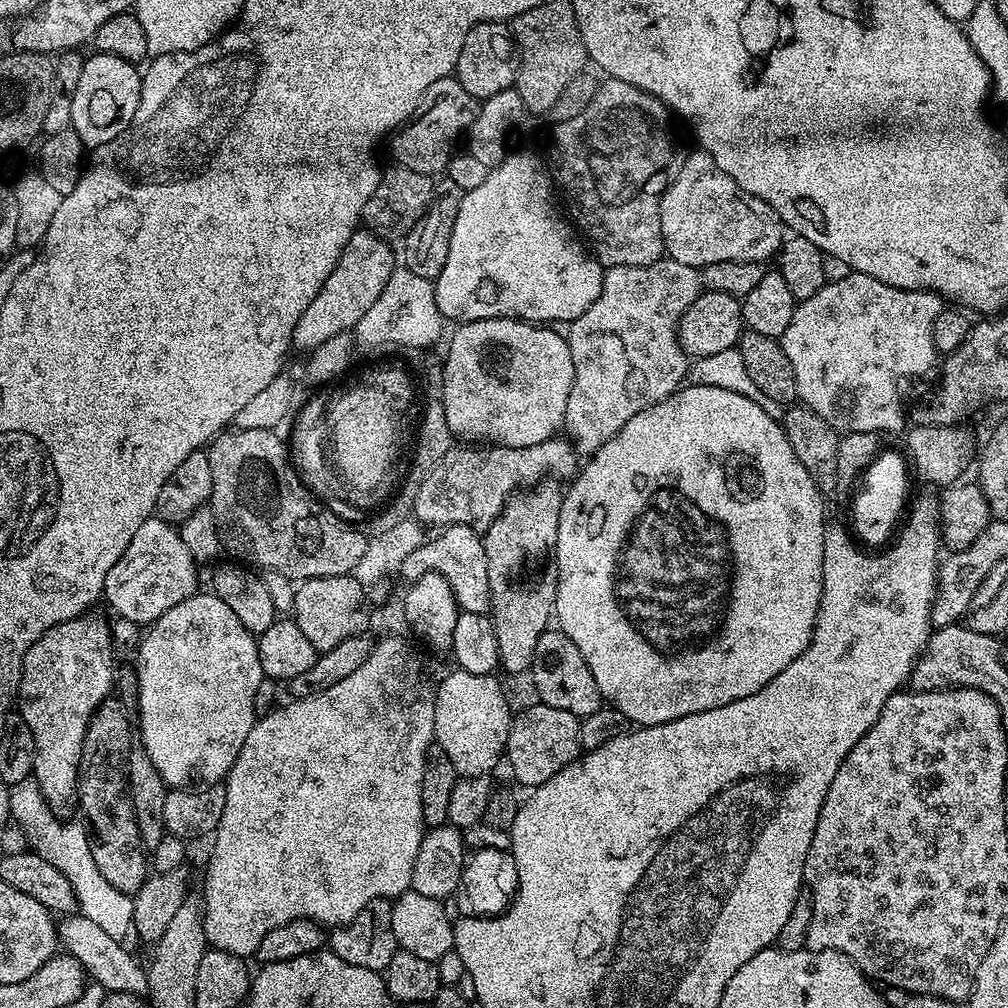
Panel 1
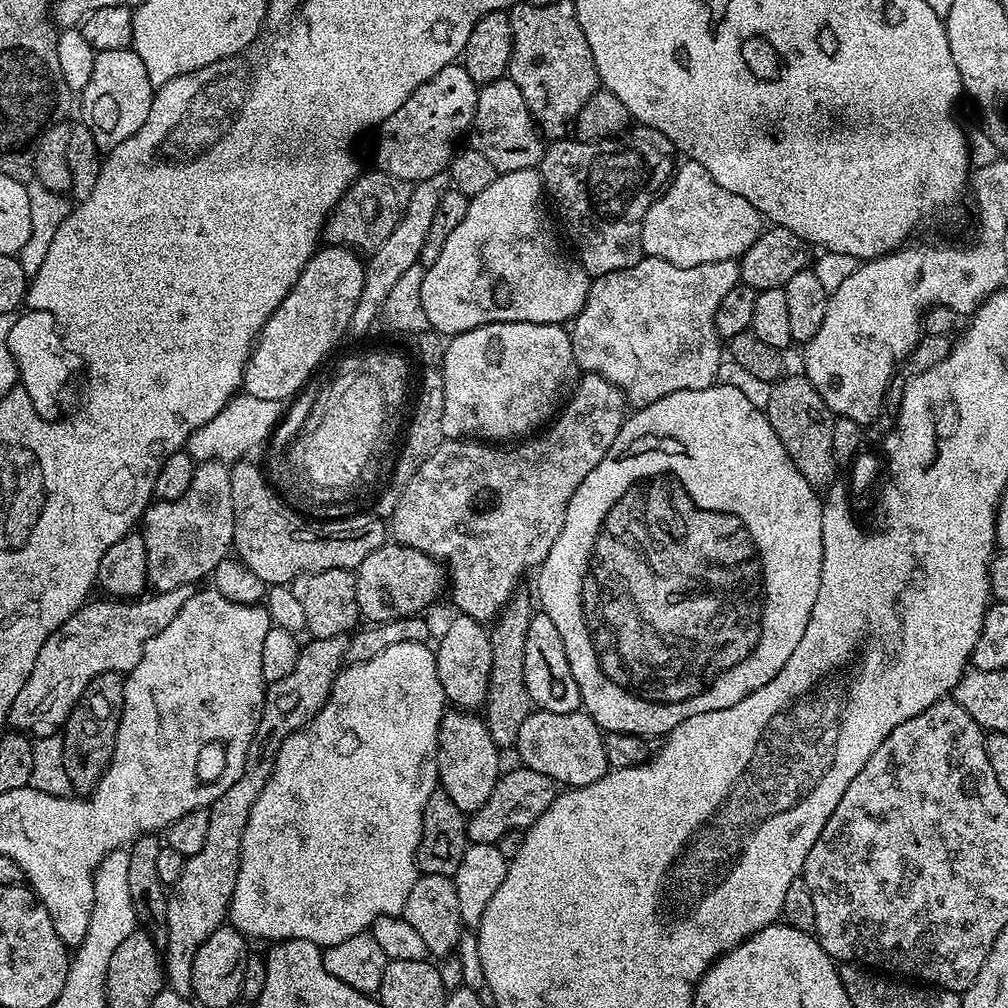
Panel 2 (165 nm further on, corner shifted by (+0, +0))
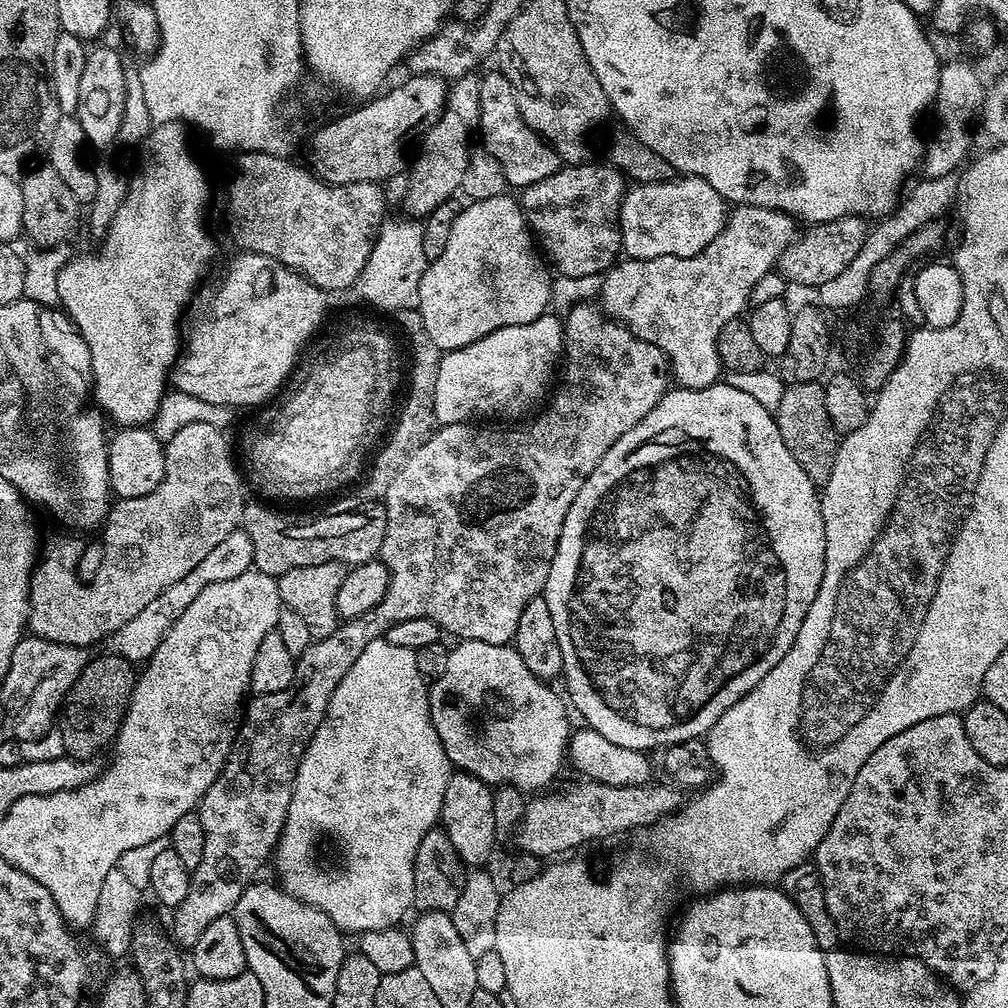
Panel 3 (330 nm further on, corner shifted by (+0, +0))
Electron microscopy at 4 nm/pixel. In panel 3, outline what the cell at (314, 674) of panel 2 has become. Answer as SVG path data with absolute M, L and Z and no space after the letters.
M595 303L592 304L576 304L569 310L568 317L566 315L563 317L564 354L562 375L559 377L558 387L555 389L556 397L554 397L554 392L551 397L552 405L533 422L532 428L516 428L520 426L475 428L477 425L472 422L445 424L437 427L429 440L422 446L418 446L418 450L412 455L410 462L406 462L406 466L402 466L402 470L398 470L394 482L390 482L390 490L386 490L383 499L386 510L386 534L382 538L379 559L383 560L385 566L388 567L388 589L382 602L378 606L374 606L374 610L366 610L366 614L362 614L358 618L343 621L334 634L321 640L313 640L312 645L297 659L296 677L286 690L278 690L278 694L253 695L247 701L240 730L236 734L236 742L232 745L232 752L224 764L224 769L214 782L214 786L210 786L210 790L206 790L206 794L198 805L202 830L206 834L206 847L202 850L202 862L198 862L198 866L191 869L192 881L190 890L186 893L186 899L171 913L170 936L181 949L191 950L194 942L198 942L198 938L206 931L206 926L210 926L210 922L215 922L217 918L231 913L232 909L236 907L240 895L245 892L249 884L257 879L256 871L263 866L264 859L267 856L269 859L273 855L276 843L280 840L280 832L286 822L298 766L306 754L306 746L310 746L310 738L314 738L314 730L318 730L318 726L326 714L326 706L330 706L330 698L334 694L338 682L342 682L342 678L346 678L346 670L350 670L350 666L354 666L354 661L361 656L362 650L366 650L366 646L370 646L370 642L387 637L390 626L398 626L398 622L410 622L410 618L430 618L430 622L434 622L440 627L441 633L448 635L449 632L450 635L456 636L455 638L460 640L477 640L478 642L506 645L511 645L515 641L518 618L522 618L522 610L526 610L526 602L530 602L544 591L546 578L550 574L550 566L554 562L554 554L558 550L558 538L562 534L566 514L570 514L570 506L574 506L574 498L578 498L578 490L582 490L586 478L590 478L590 474L594 474L594 466L598 466L598 462L602 462L606 450L610 450L610 446L614 446L614 442L618 442L618 438L622 438L622 434L626 434L626 430L634 430L634 426L638 426L638 422L642 422L642 418L646 418L646 414L650 414L650 410L654 410L654 406L658 406L658 402L670 388L670 369L668 357L665 356L664 351L658 345L638 338L626 325L620 323L619 320L612 319L611 316L604 315Z

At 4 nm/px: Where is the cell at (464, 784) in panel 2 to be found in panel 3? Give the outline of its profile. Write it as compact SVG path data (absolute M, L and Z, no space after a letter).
M456 770L449 775L446 794L442 798L439 823L454 844L458 858L466 866L484 866L492 856L492 847L498 843L492 793L493 789L489 785L468 772Z

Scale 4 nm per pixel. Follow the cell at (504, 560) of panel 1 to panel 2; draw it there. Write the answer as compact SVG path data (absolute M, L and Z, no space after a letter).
M520 594L508 601L508 607L496 617L490 628L492 661L488 679L486 723L490 738L494 738L497 748L501 750L511 749L515 745L522 722L526 722L528 715L534 711L532 699L526 690L526 630L533 614L534 608Z

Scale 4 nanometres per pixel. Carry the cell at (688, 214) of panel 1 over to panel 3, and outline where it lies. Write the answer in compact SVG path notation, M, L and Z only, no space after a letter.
M681 175L657 184L636 184L624 193L620 207L620 247L633 260L677 256L686 258L706 250L728 222L729 205L697 176Z

